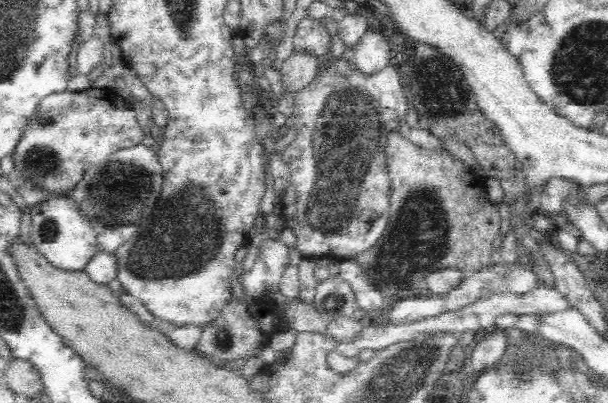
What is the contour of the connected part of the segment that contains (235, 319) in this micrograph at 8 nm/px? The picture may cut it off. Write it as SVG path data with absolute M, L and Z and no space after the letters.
M247 293L241 298L229 294L228 302L223 305L220 314L202 327L202 336L196 350L215 361L235 362L258 357L267 346L270 336L283 329L293 330L298 334L315 332L326 334L327 316L321 315L313 304L304 304L300 299L293 299L285 306L275 303L273 297L256 296Z

